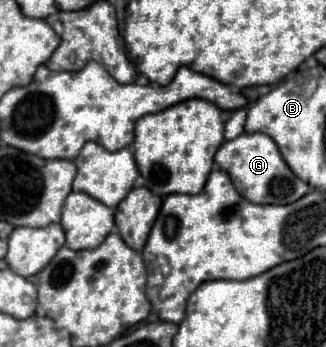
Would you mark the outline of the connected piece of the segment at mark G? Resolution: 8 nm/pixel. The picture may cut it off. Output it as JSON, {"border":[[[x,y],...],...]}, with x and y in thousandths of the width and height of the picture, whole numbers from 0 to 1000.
{"border":[[[807,380],[739,386],[715,403],[684,409],[660,444],[660,473],[672,473],[672,484],[709,507],[721,548],[782,588],[893,588],[948,553],[942,524],[929,524],[887,490],[837,398]]]}

